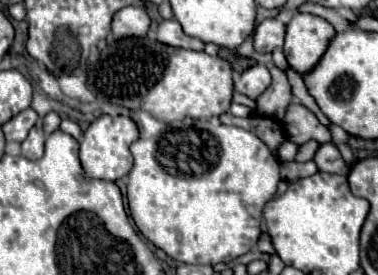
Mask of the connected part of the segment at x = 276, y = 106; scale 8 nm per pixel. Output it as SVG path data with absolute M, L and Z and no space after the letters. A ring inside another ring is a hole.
M271 65L269 67L273 83L267 87L267 91L257 99L257 111L275 119L283 119L289 103L293 101L293 93L291 93L291 85L287 81L285 71L281 71L279 67Z

